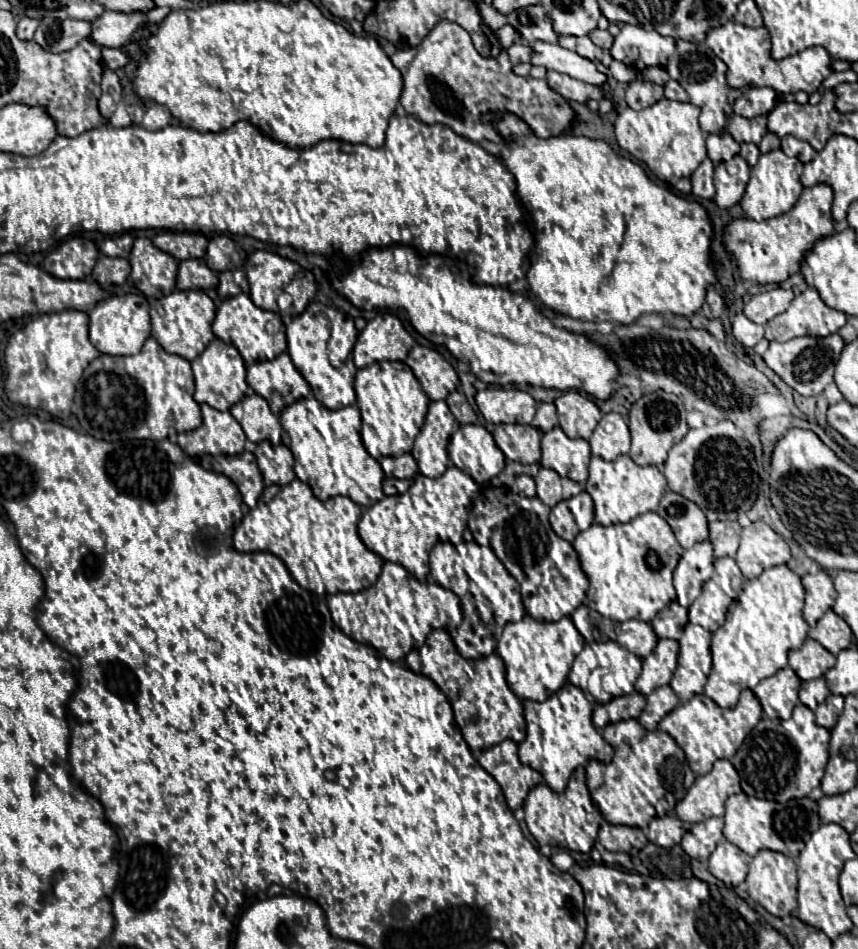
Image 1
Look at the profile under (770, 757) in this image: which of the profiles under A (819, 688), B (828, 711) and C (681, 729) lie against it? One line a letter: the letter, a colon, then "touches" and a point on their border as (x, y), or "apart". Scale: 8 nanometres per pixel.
A: touches (806, 705)
B: touches (818, 723)
C: touches (746, 737)

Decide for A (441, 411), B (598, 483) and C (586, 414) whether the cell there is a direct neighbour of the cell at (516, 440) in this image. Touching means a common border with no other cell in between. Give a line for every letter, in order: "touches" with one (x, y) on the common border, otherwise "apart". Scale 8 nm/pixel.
A: apart
B: apart
C: apart

